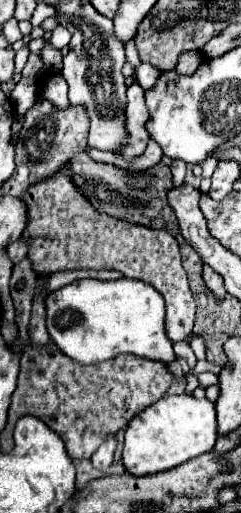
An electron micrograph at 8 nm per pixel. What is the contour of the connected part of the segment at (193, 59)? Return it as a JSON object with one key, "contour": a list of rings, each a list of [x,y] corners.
{"contour":[[[184,52],[178,60],[176,72],[182,76],[192,76],[198,70],[198,66],[202,64],[202,58],[204,56],[200,56],[200,52]]]}

